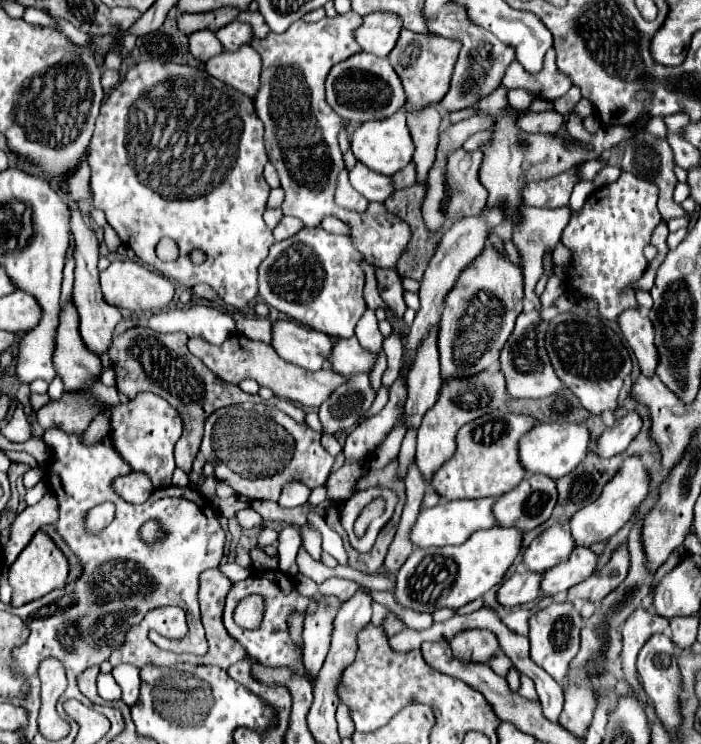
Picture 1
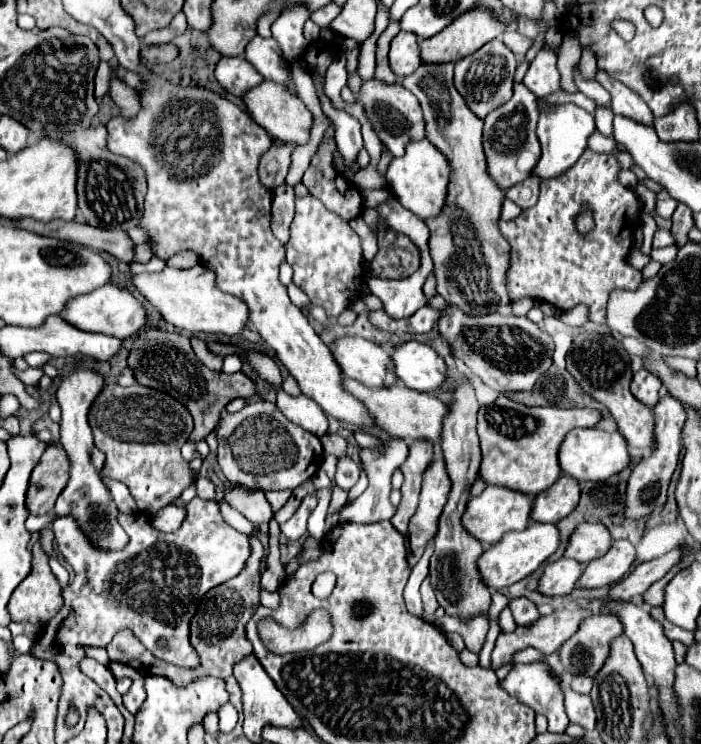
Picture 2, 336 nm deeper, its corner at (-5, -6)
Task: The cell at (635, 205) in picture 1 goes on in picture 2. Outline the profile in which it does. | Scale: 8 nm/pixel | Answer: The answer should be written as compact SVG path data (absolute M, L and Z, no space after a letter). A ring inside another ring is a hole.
M590 149L576 161L572 177L570 169L554 179L546 179L540 183L540 199L534 207L522 211L512 221L500 221L500 231L510 243L510 269L508 269L508 291L510 297L516 301L520 297L532 297L554 305L560 311L572 309L580 303L590 307L590 321L604 325L606 319L606 305L608 295L614 289L636 289L642 283L642 273L628 265L628 253L632 249L634 231L640 223L640 199L628 187L618 183L618 173L621 170L619 163L613 155L594 153ZM582 205L590 205L594 209L596 227L588 235L580 235L574 229L574 215L580 211Z

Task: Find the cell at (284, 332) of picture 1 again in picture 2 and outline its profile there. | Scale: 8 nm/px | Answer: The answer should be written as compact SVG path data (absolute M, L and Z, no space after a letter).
M342 337L330 347L344 377L368 387L388 387L396 383L390 355L380 345L362 337Z

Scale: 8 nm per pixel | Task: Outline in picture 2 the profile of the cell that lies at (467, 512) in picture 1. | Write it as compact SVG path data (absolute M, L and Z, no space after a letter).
M490 485L480 495L468 499L468 511L464 511L464 529L472 533L480 543L496 543L506 531L522 531L528 525L532 499L520 491Z

